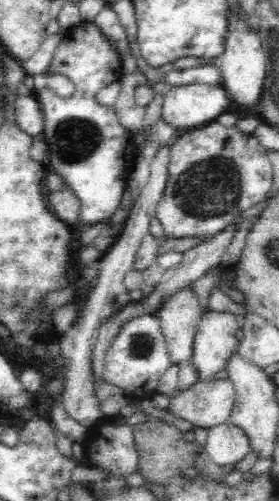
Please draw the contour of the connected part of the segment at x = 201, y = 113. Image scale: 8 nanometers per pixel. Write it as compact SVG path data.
M190 83L173 86L163 97L162 123L178 134L204 126L228 111L232 99L220 85Z

